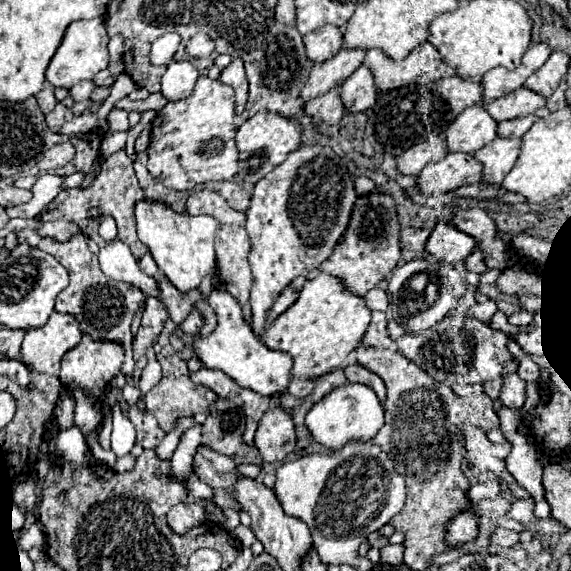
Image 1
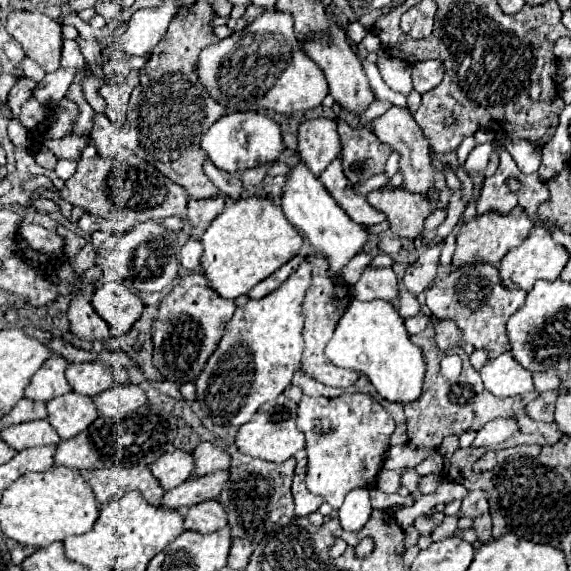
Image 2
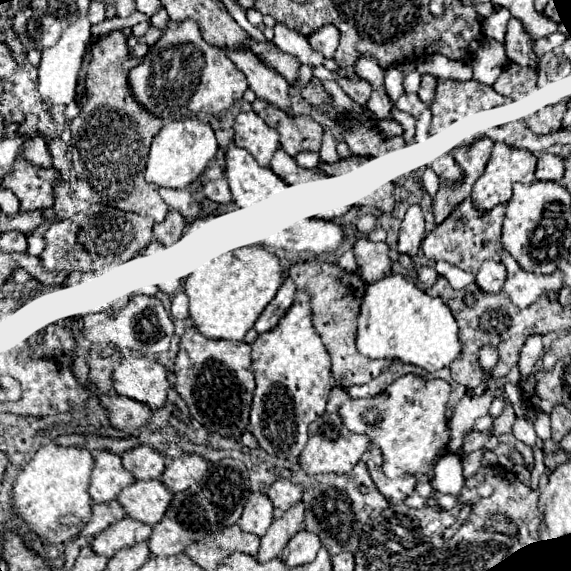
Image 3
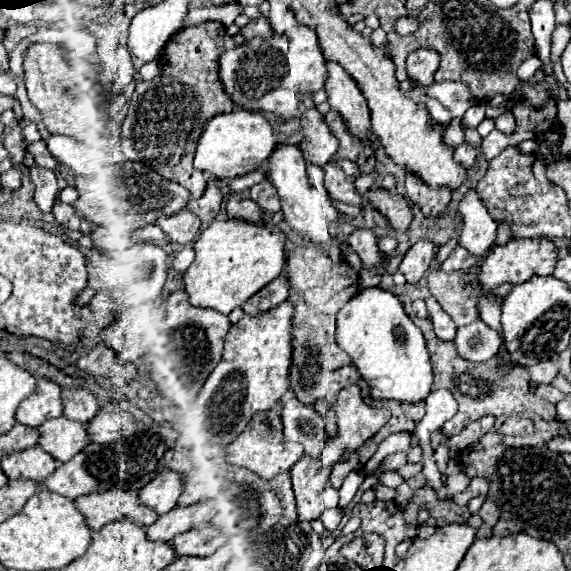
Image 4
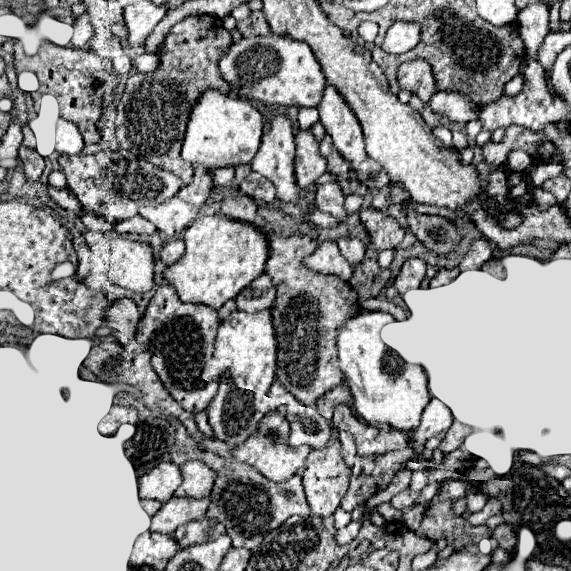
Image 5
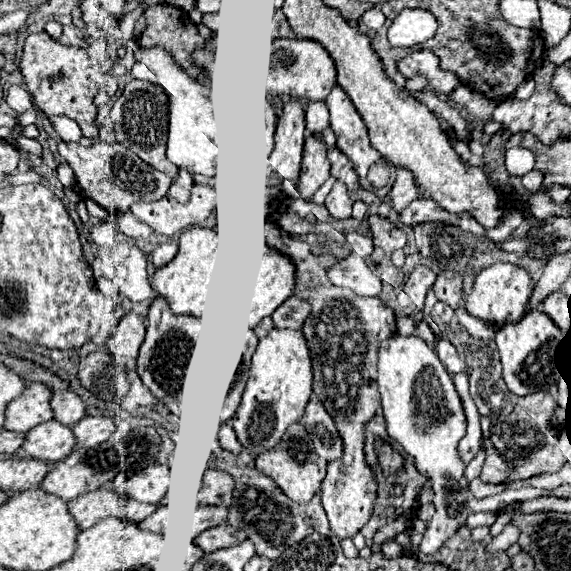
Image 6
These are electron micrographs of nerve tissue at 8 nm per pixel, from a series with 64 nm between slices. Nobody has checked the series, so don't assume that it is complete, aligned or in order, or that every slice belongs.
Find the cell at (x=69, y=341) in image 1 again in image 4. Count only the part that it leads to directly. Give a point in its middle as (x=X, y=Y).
(x=516, y=262)

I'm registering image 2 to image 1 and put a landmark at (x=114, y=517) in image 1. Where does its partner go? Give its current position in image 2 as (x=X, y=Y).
(x=495, y=88)

